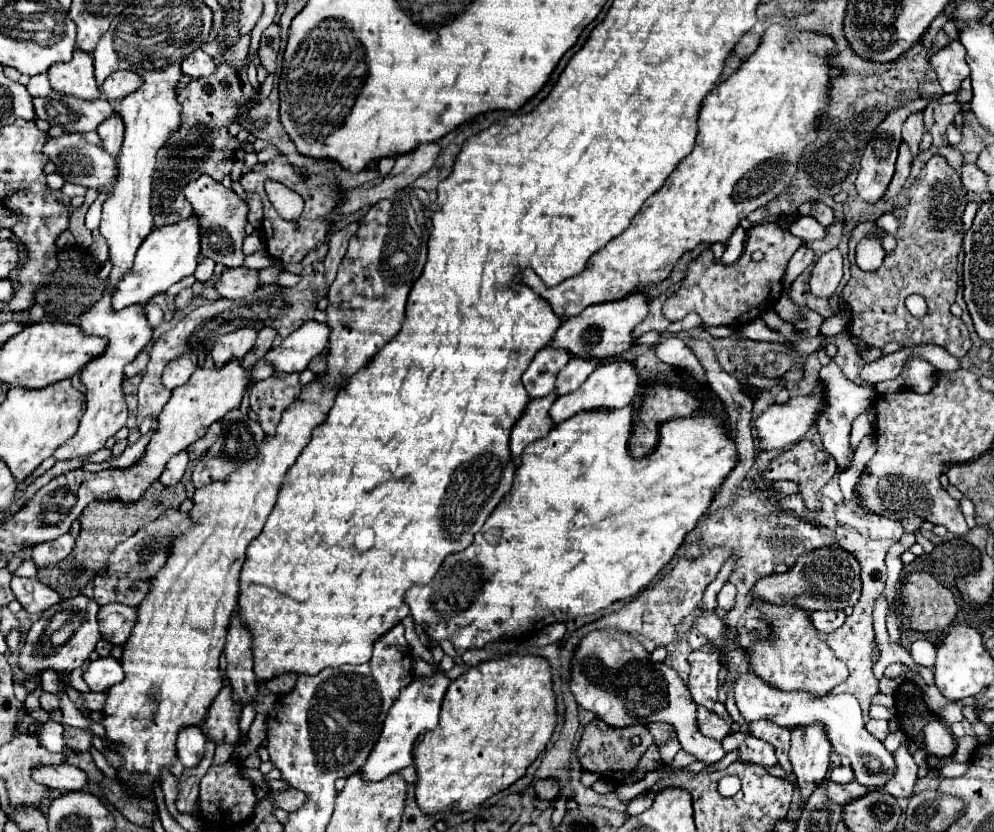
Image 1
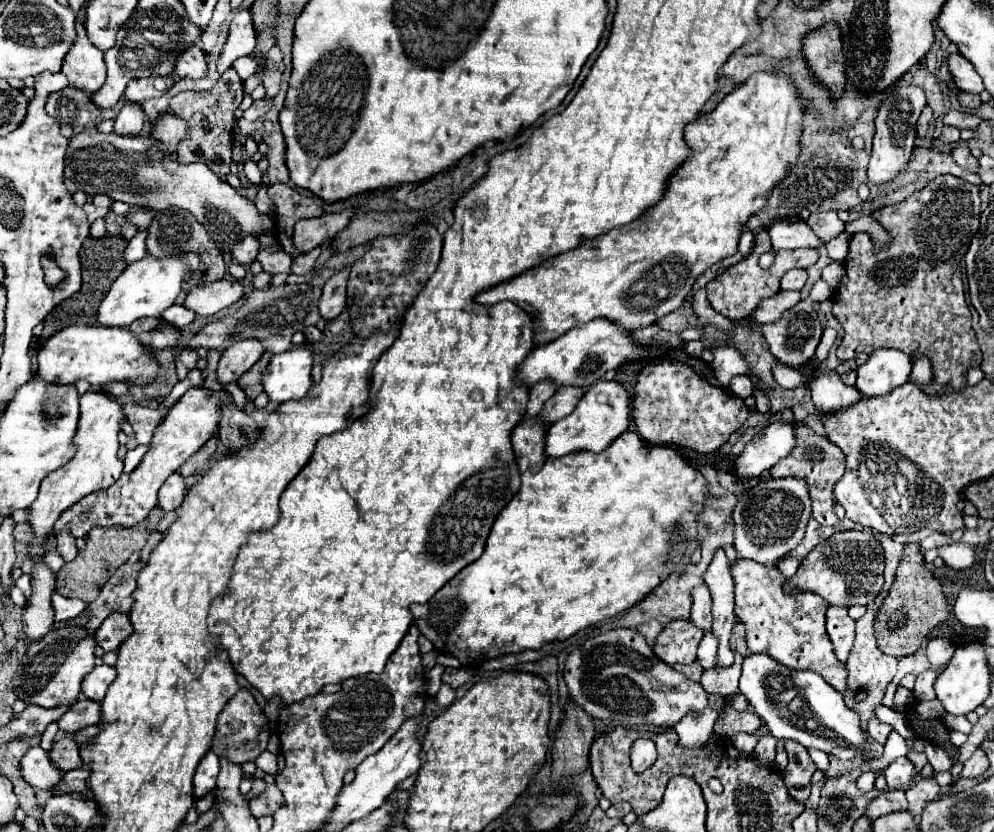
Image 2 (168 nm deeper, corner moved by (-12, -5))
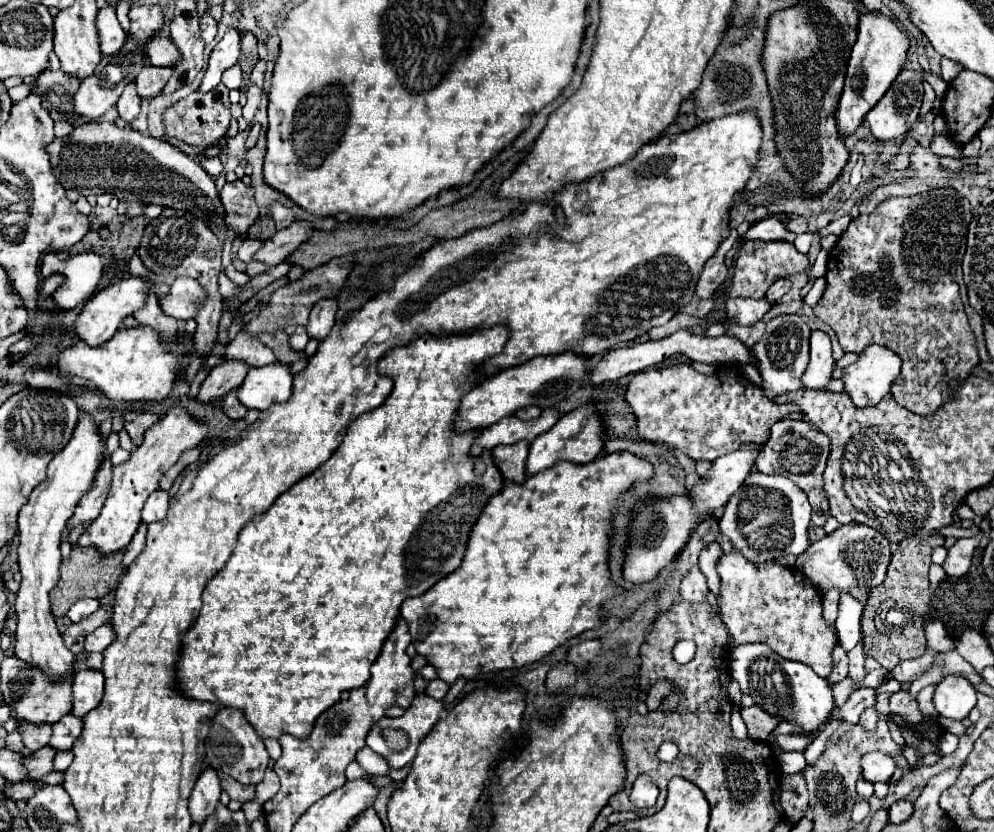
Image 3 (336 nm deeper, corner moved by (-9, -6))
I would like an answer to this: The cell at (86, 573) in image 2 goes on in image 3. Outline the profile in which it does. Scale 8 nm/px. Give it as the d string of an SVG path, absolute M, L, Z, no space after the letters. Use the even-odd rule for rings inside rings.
M74 546L72 554L68 560L62 560L60 564L60 580L56 584L56 588L50 592L50 602L52 602L52 614L54 616L64 616L68 612L68 608L82 600L82 598L104 598L110 590L114 590L120 582L120 576L124 572L122 566L122 556L126 550L122 552L114 552L110 556L102 556L98 552L98 548L94 546Z

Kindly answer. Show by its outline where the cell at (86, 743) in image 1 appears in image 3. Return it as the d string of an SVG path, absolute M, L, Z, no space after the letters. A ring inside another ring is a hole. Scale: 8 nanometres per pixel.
M50 746L28 754L24 760L24 766L28 768L30 778L34 780L34 778L42 778L42 776L50 774L54 770L54 756L56 756L56 752Z

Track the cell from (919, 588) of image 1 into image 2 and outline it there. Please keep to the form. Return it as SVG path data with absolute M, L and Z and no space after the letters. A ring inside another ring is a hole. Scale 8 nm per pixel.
M907 543L905 551L901 555L901 563L897 567L895 573L895 581L893 587L889 589L885 601L881 603L881 607L877 609L875 615L875 639L877 639L877 647L891 655L891 657L907 657L913 655L917 649L921 649L923 639L929 635L929 631L933 627L937 627L939 623L943 623L949 615L949 605L947 599L943 595L941 583L933 577L931 571L927 571L927 563L923 559L923 551L919 547L919 543ZM903 607L909 613L909 625L903 625L897 631L889 631L889 617L895 609Z

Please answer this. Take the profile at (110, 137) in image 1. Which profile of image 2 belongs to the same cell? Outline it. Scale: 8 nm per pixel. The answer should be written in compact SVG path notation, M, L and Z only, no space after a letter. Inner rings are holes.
M127 101L119 115L115 117L115 133L117 135L139 135L143 129L145 113L139 103Z

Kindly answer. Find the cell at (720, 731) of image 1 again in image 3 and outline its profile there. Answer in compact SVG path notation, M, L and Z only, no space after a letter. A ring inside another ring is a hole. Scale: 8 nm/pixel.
M752 706L752 708L740 708L740 714L742 714L742 720L746 722L748 726L748 736L752 740L762 740L766 742L770 732L776 728L776 724L780 722L778 718L770 716L768 712L764 712L762 708L758 706Z

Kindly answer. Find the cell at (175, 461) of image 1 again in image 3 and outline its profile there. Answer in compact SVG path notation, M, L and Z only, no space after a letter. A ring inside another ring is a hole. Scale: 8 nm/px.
M156 490L150 494L150 498L146 500L144 508L142 508L142 522L150 524L156 520L162 520L166 516L168 510L168 502L170 502L170 494L166 490Z

